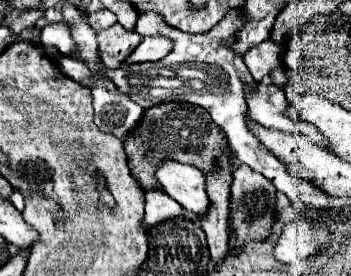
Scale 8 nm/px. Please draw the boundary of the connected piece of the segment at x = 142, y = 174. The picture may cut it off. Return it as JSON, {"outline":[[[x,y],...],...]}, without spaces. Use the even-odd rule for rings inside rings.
{"outline":[[[176,101],[150,107],[144,113],[138,129],[130,135],[130,139],[124,141],[130,169],[134,177],[140,181],[142,189],[160,189],[158,181],[154,179],[154,169],[160,159],[172,157],[178,159],[180,163],[194,165],[204,173],[208,173],[208,169],[212,171],[216,169],[216,159],[220,157],[220,153],[224,153],[226,147],[228,147],[226,135],[222,133],[220,127],[216,127],[216,123],[202,107],[192,103],[176,103]]]}

